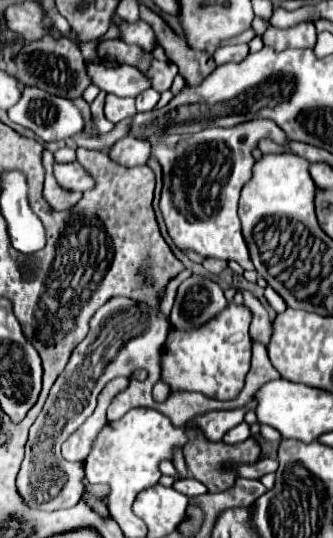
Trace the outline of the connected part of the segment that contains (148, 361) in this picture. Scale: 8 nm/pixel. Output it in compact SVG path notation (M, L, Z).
M158 296L158 308L152 308L144 302L134 302L128 298L110 298L90 320L90 332L88 336L74 348L64 372L58 376L58 380L54 382L48 400L42 408L42 412L38 414L36 422L30 428L30 438L26 442L26 456L22 460L22 468L18 474L18 492L24 498L24 502L30 508L38 508L38 510L62 510L62 508L70 508L74 506L80 498L82 492L86 490L84 486L84 470L80 462L68 462L62 458L60 454L60 446L62 442L94 412L96 408L96 398L100 394L100 390L116 376L132 376L136 370L146 370L148 378L158 378L160 376L160 348L166 340L166 334L170 330L170 322L164 316L164 312L160 310L164 296Z

